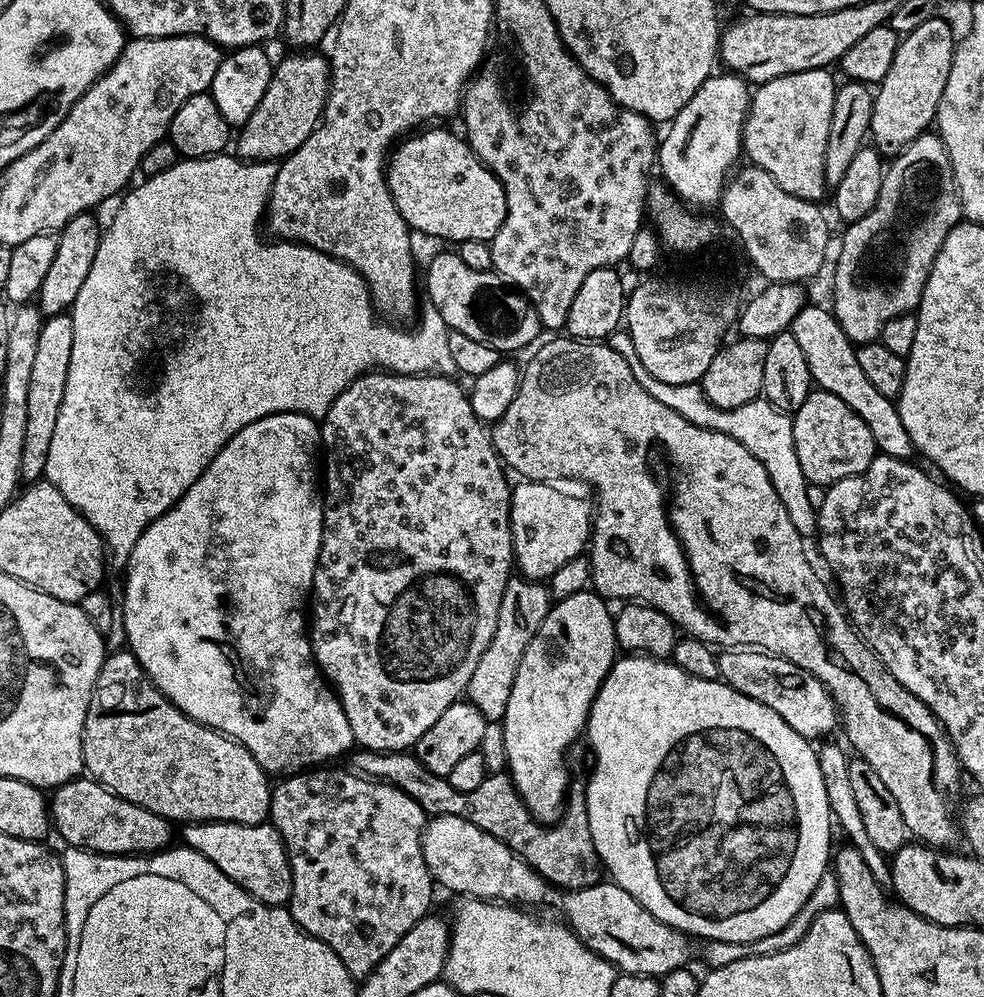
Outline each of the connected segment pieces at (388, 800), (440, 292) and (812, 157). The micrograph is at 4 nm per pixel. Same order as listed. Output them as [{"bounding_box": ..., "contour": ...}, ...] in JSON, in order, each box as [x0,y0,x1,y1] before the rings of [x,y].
[{"bounding_box":[270,766,434,978],"contour":[[[320,766],[315,770],[300,770],[295,774],[285,775],[283,779],[281,779],[285,780],[282,781],[280,785],[275,785],[275,787],[272,788],[272,811],[270,813],[270,823],[273,828],[278,830],[278,834],[284,843],[284,849],[288,851],[288,865],[292,871],[292,893],[290,894],[290,898],[288,899],[286,905],[289,916],[291,916],[292,921],[294,921],[300,929],[308,933],[309,936],[318,938],[324,944],[328,944],[330,946],[330,950],[334,950],[334,954],[338,954],[338,958],[342,962],[342,966],[346,966],[346,970],[351,974],[351,976],[353,976],[353,978],[363,978],[370,975],[370,973],[374,970],[374,966],[376,966],[378,962],[380,962],[382,958],[390,952],[390,950],[394,950],[394,946],[398,946],[398,942],[402,938],[402,934],[406,934],[406,930],[410,930],[410,926],[414,926],[424,916],[429,915],[431,908],[428,907],[432,904],[432,888],[434,889],[434,881],[432,879],[432,875],[430,874],[430,870],[426,866],[426,860],[422,858],[422,844],[420,842],[422,834],[424,833],[426,814],[422,810],[422,806],[418,806],[418,802],[414,802],[414,798],[410,798],[410,794],[406,794],[401,788],[396,787],[396,785],[389,784],[387,782],[373,782],[369,779],[369,777],[355,770],[349,770],[347,767],[345,767],[346,769],[332,767],[336,766]]]},{"bounding_box":[422,251,541,354],"contour":[[[455,251],[438,253],[429,262],[428,273],[425,276],[423,273],[422,284],[423,287],[424,284],[428,287],[427,299],[436,307],[438,314],[442,314],[442,322],[446,322],[446,326],[453,332],[466,334],[477,342],[486,342],[486,346],[494,346],[494,350],[501,354],[512,354],[508,352],[516,352],[527,344],[535,345],[541,339],[540,319],[529,300],[517,289],[505,284],[504,279],[495,272],[470,270],[470,266],[466,266],[466,262],[462,262],[462,258]]]},{"bounding_box":[743,68,838,202],"contour":[[[815,68],[767,80],[751,93],[748,116],[744,120],[743,155],[748,156],[751,163],[766,170],[766,174],[770,174],[770,178],[774,178],[774,182],[778,182],[778,186],[786,190],[786,194],[794,194],[813,202],[823,201],[828,188],[824,177],[826,137],[830,135],[830,114],[834,114],[834,94],[838,87],[838,80],[830,73],[828,68]]]}]

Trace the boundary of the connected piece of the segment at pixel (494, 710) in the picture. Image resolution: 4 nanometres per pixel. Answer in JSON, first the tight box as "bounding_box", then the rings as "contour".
{"bounding_box":[466,574,550,722],"contour":[[[516,574],[509,579],[506,590],[502,590],[502,606],[498,610],[494,638],[490,638],[490,646],[482,650],[482,658],[478,658],[478,666],[474,666],[474,674],[470,674],[466,689],[467,703],[478,706],[480,713],[489,722],[503,721],[506,702],[510,702],[510,690],[514,690],[514,674],[518,674],[522,654],[526,654],[526,646],[530,646],[534,634],[538,634],[538,626],[542,626],[549,607],[550,593],[539,580],[525,580]]]}

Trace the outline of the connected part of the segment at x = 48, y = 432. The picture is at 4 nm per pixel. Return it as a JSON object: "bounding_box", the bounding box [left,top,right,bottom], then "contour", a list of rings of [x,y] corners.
{"bounding_box":[21,315,74,481],"contour":[[[71,315],[47,317],[38,333],[38,354],[30,377],[30,411],[26,417],[21,481],[39,481],[46,470],[46,453],[50,451],[50,441],[54,439],[54,426],[58,422],[58,410],[62,410],[62,398],[66,398],[66,378],[70,374],[70,350],[73,347],[74,322]]]}

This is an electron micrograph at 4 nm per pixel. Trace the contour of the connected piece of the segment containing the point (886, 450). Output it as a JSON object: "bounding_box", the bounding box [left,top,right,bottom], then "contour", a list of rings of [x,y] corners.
{"bounding_box":[790,303,914,457],"contour":[[[809,303],[794,317],[790,331],[798,341],[802,354],[806,354],[806,366],[810,366],[813,385],[821,392],[842,398],[842,402],[846,402],[846,406],[850,406],[850,410],[854,410],[854,414],[858,414],[858,418],[870,426],[870,434],[883,455],[911,457],[914,449],[894,401],[886,398],[886,394],[874,390],[874,385],[866,379],[862,366],[858,366],[857,345],[845,334],[831,311],[827,307],[819,308]]]}

